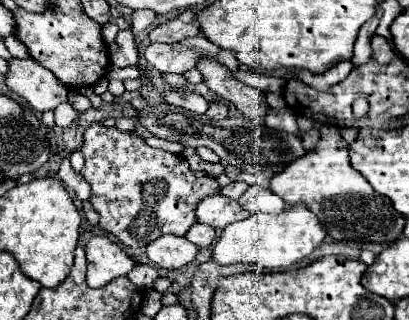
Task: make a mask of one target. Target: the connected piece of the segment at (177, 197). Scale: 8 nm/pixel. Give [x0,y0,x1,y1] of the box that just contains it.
[82,122,218,248]

